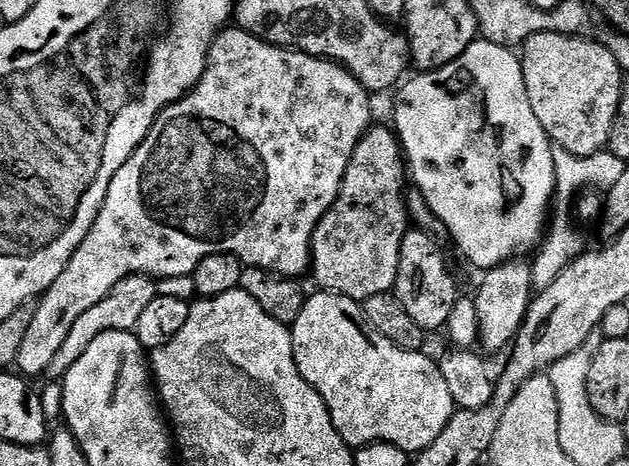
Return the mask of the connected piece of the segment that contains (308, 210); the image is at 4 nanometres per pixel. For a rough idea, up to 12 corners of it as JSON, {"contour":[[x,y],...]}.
{"contour":[[240,28],[115,172],[36,303],[44,375],[119,280],[300,279],[374,121]]}

